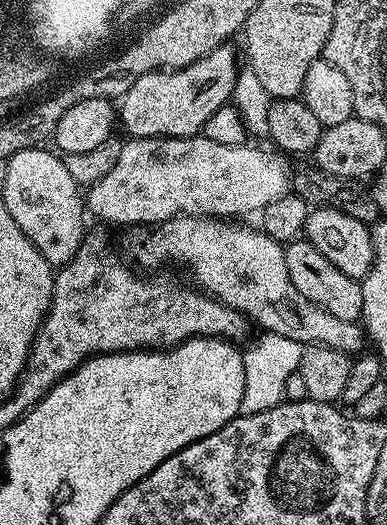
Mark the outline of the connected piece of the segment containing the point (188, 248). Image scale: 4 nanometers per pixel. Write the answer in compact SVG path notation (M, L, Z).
M178 215L177 218L167 219L163 223L143 225L132 230L127 251L143 267L163 267L166 263L180 263L181 266L187 267L188 273L195 278L193 283L198 290L218 299L226 307L246 315L252 324L259 326L260 323L264 332L289 337L289 341L304 345L328 347L352 357L358 356L364 350L363 343L365 344L365 328L362 322L341 321L341 317L333 317L333 313L321 309L321 305L313 305L313 301L302 295L289 277L289 265L285 265L284 244L267 235L264 230L254 231L243 223L246 222L232 221L227 217Z

